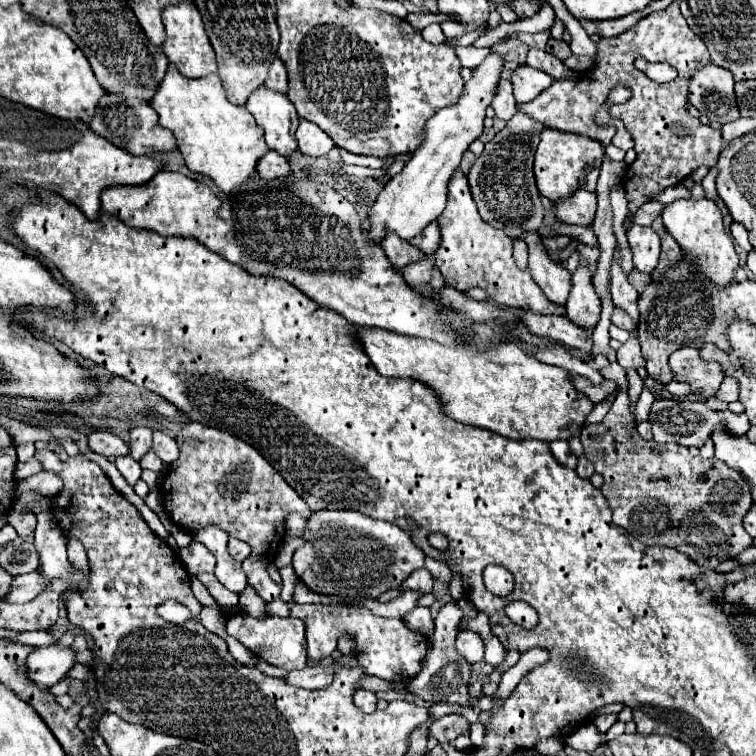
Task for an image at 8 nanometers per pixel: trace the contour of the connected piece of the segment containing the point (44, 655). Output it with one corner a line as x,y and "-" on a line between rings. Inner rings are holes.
51,645
51,647
39,647
29,655
27,671
29,671
29,677
37,685
51,687
61,677
65,677
67,671
75,663
77,661
75,661
75,649
73,647

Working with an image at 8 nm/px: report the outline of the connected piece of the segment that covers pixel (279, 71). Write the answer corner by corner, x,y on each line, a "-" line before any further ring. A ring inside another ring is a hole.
279,57
271,63
271,67
269,67
269,77
267,77
265,85
267,85
269,89
287,93
287,69
285,69
285,65
283,65
283,61
281,61

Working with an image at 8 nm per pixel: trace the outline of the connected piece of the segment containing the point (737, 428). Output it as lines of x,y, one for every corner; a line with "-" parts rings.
655,401
649,413
651,429
653,429
653,439
657,443
679,443
679,445
687,445
687,447
701,447
713,427
723,425
729,427
729,431
733,431
733,435
745,435
749,431
749,419
745,415
735,415
729,409
727,411
711,411
705,403
691,403
691,401

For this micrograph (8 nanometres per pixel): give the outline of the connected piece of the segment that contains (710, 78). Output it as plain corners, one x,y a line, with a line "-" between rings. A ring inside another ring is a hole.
707,63
689,81
689,103
711,121
727,123
739,117
733,93
733,77
715,63

